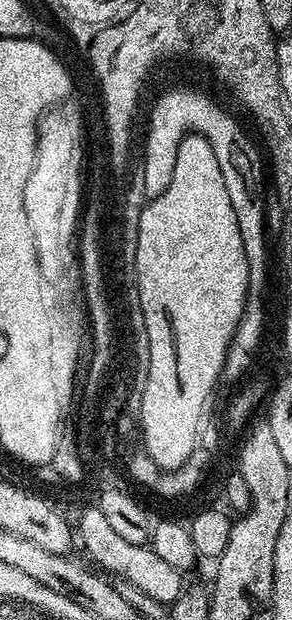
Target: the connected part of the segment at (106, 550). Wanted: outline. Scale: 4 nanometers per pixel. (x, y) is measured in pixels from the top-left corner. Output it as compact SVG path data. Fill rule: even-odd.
M90 504L85 507L76 534L77 537L78 535L82 537L82 546L86 549L87 556L91 558L89 561L99 562L107 575L140 588L140 592L148 592L152 600L171 604L181 596L184 589L183 571L168 564L168 560L163 560L161 556L156 556L156 552L149 545L141 546L124 540L124 536L120 536L109 526L104 512L100 512L98 505Z

